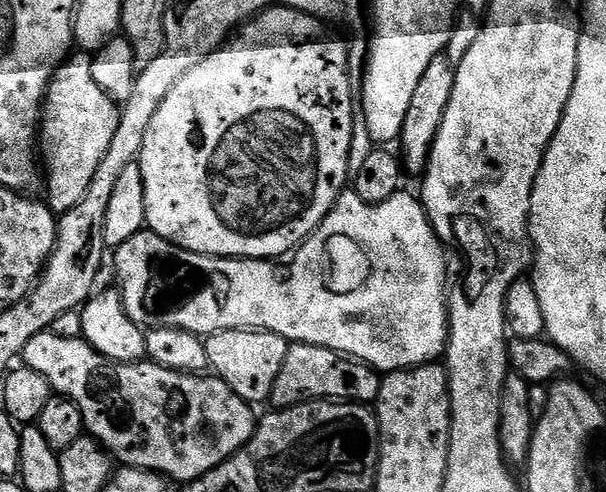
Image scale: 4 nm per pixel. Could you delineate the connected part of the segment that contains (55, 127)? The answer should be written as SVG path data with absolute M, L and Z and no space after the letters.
M81 53L66 59L57 68L45 93L39 124L39 155L43 160L43 179L47 187L49 183L47 202L58 217L75 209L75 205L83 201L87 189L91 189L99 161L107 157L111 137L115 137L121 116L118 104L89 78L89 64L90 60Z

